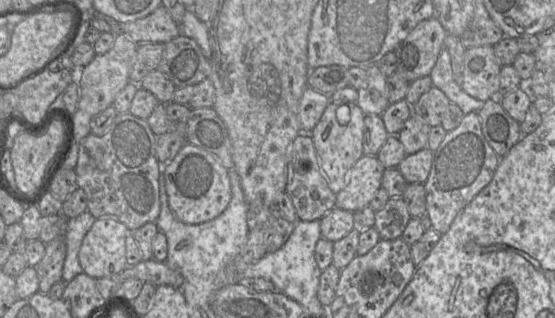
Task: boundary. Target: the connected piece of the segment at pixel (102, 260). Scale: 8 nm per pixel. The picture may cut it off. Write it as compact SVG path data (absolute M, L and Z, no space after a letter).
M102 216L95 220L83 238L78 259L83 272L98 279L117 276L127 267L126 238L132 233L125 224L113 216Z

